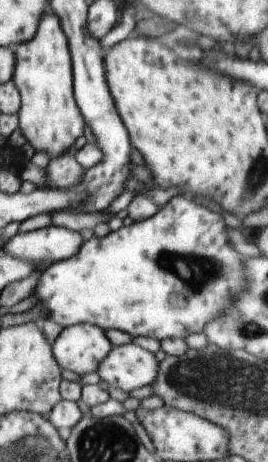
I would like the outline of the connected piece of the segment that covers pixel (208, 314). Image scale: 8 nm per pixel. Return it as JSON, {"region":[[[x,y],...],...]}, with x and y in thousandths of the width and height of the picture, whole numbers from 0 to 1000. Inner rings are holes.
{"region":[[[660,422],[638,426],[563,470],[504,478],[481,489],[451,489],[433,500],[407,502],[381,515],[347,509],[332,519],[302,528],[302,539],[280,552],[269,552],[265,561],[243,561],[243,565],[220,565],[220,569],[190,569],[160,591],[146,591],[146,604],[138,604],[131,621],[123,621],[123,639],[138,647],[131,660],[146,660],[160,673],[175,673],[179,690],[231,710],[291,699],[328,699],[381,710],[384,716],[392,712],[444,714],[478,721],[493,729],[511,725],[526,729],[534,725],[534,729],[590,734],[597,740],[604,734],[623,732],[690,734],[705,721],[743,721],[780,690],[825,686],[832,682],[825,673],[847,660],[847,634],[854,634],[854,647],[862,647],[862,639],[892,634],[914,613],[937,621],[937,608],[929,604],[914,608],[914,600],[922,600],[918,556],[892,552],[869,539],[866,526],[854,524],[847,489],[832,478],[825,459],[795,459],[746,439],[735,444],[698,422]]]}

